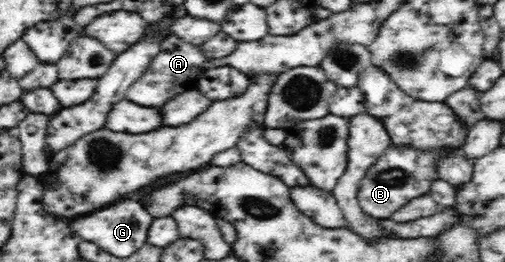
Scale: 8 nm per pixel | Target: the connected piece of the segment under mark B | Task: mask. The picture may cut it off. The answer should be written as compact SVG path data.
M390 146L366 171L366 176L360 181L358 200L362 210L374 218L390 218L398 208L408 204L412 198L426 194L430 190L430 184L438 178L434 162L444 152L448 150L434 150L432 154L416 154L416 150Z

